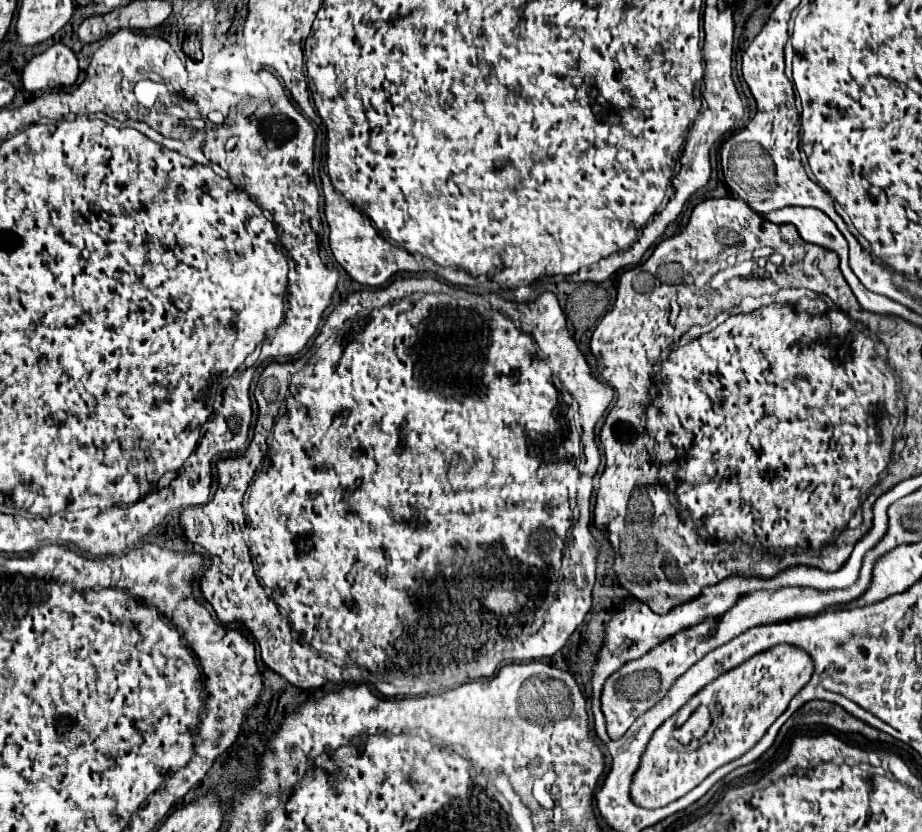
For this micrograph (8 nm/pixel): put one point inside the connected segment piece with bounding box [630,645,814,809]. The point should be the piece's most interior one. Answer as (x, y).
(670, 767)

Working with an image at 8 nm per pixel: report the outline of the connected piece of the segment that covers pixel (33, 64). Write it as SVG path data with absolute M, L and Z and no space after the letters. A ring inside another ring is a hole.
M58 43L28 61L22 71L22 83L30 93L68 89L76 83L78 73L80 69L74 51Z

